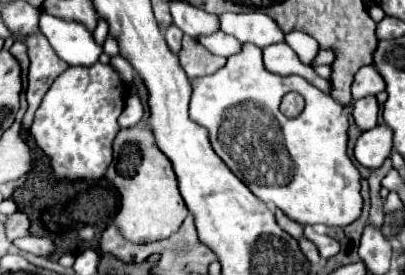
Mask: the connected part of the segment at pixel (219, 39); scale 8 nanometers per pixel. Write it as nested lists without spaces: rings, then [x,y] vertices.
[[[214,32],[214,34],[210,34],[210,36],[200,36],[198,42],[200,42],[204,48],[208,48],[212,54],[224,56],[224,58],[240,52],[240,48],[242,48],[242,44],[240,44],[236,38],[224,34],[224,32]]]

